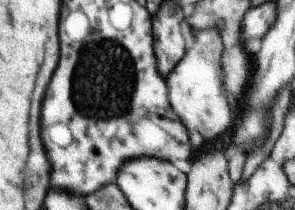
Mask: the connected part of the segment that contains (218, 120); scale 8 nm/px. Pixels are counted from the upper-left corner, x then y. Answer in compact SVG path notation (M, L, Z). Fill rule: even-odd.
M207 27L207 29L192 29L193 43L183 55L183 59L177 63L173 73L169 73L166 79L169 91L169 103L179 115L179 123L187 129L187 137L191 141L191 147L198 152L201 145L207 145L209 139L223 135L233 119L233 111L229 105L229 99L225 95L223 87L223 69L221 69L221 53L223 53L223 41L219 35L219 29Z

